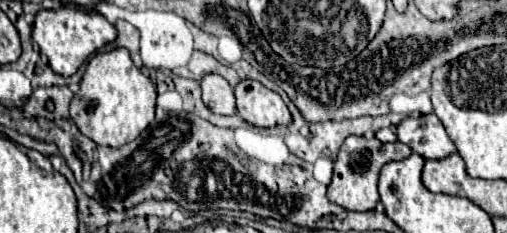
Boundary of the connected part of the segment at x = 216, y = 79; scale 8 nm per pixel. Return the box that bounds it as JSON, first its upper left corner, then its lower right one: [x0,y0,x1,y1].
[201,74,235,114]

